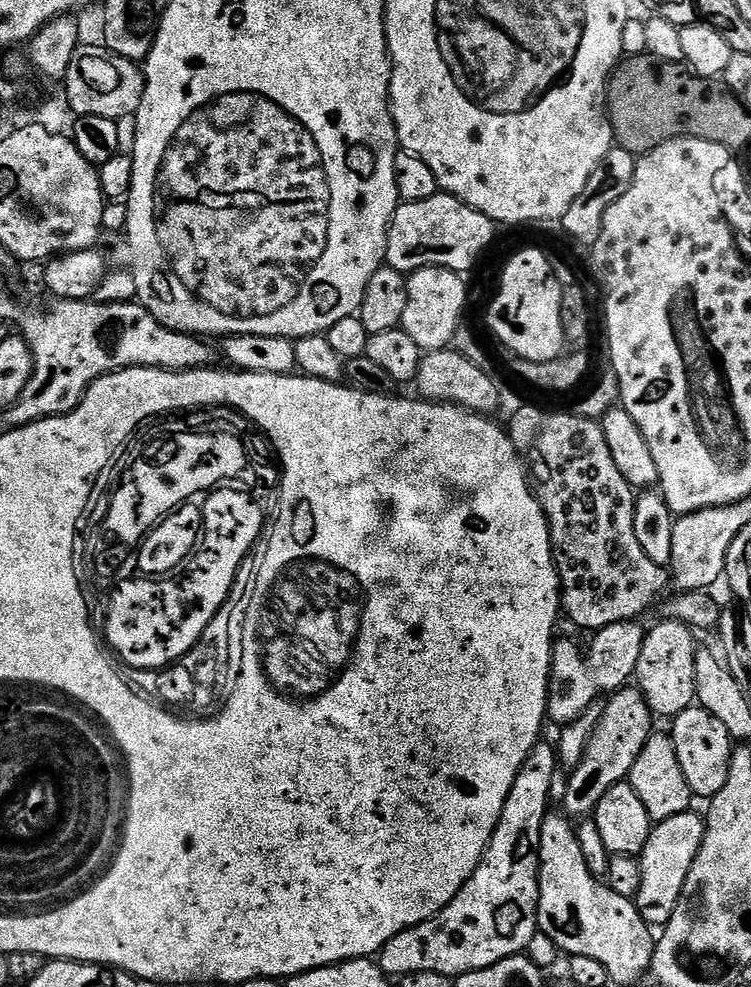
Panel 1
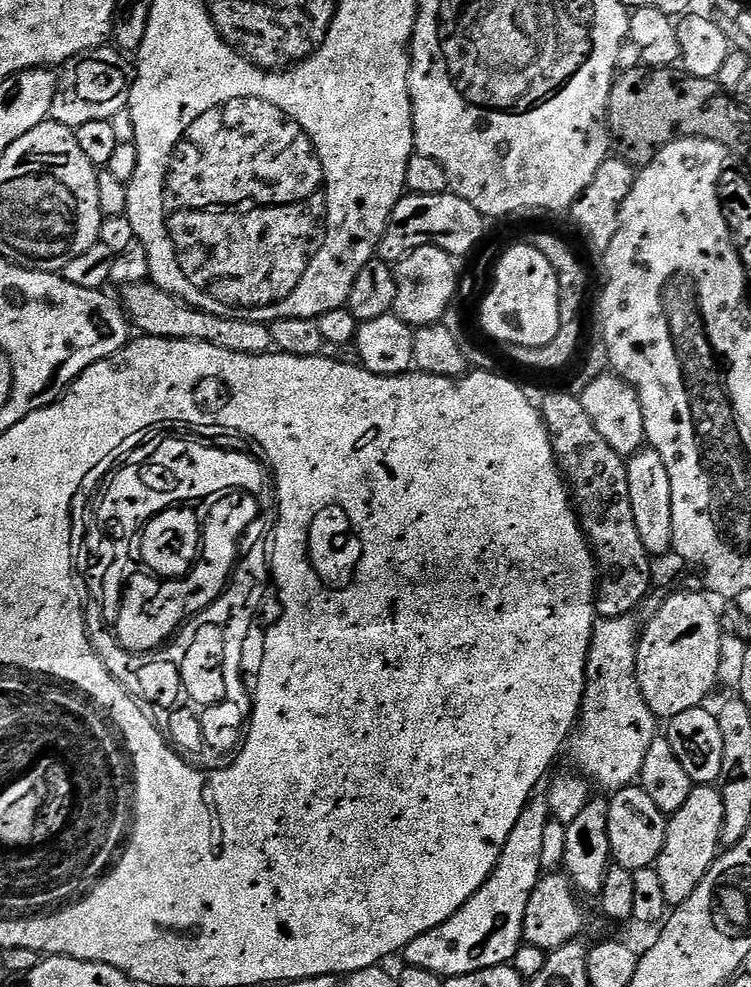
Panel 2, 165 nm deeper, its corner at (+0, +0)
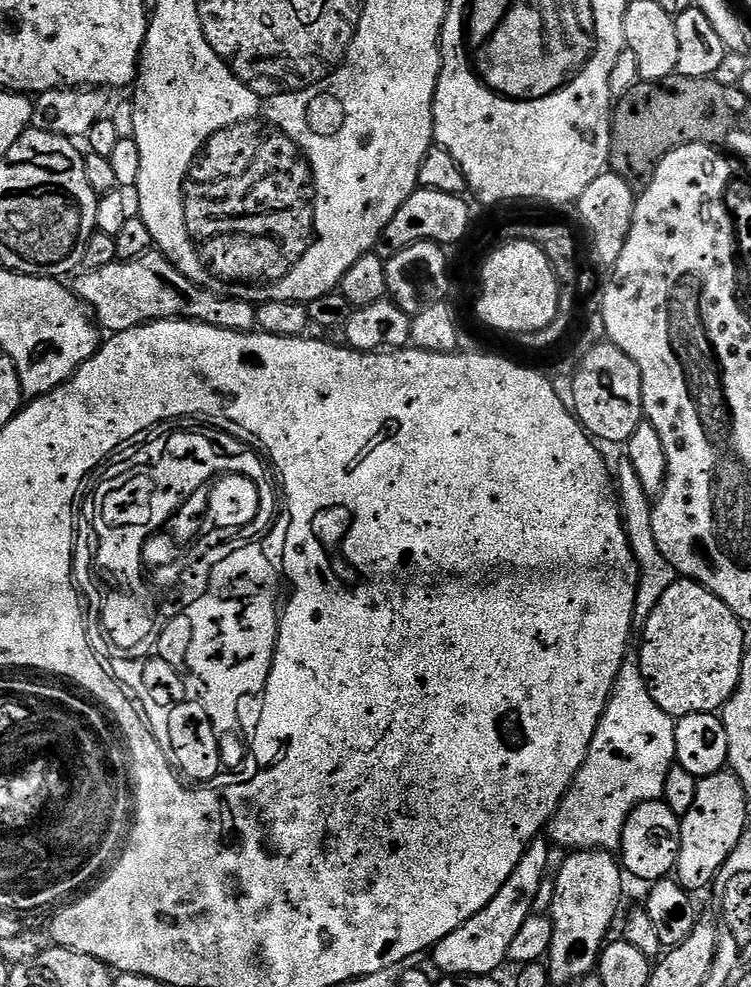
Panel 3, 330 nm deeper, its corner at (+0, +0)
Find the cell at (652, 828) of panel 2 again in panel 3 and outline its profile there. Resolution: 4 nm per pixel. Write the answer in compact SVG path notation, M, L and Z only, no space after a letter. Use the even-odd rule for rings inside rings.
M663 799L647 800L639 804L626 820L618 859L629 877L637 876L640 880L655 882L675 873L679 849L680 817L674 814L674 810L670 810L670 806Z

